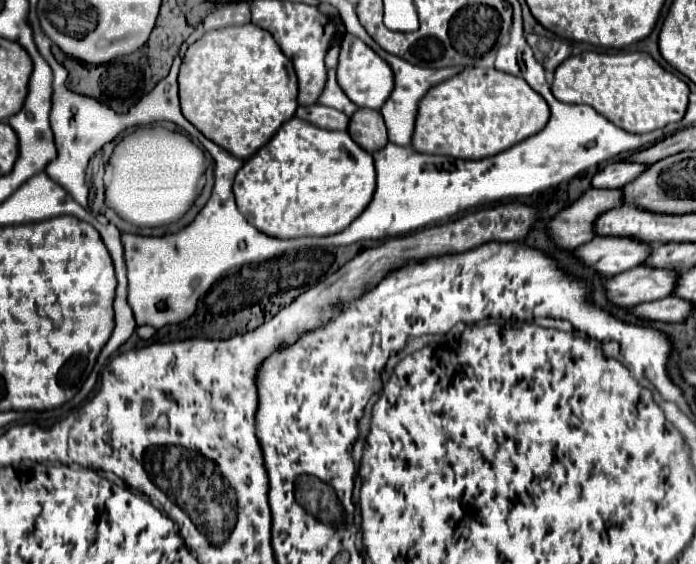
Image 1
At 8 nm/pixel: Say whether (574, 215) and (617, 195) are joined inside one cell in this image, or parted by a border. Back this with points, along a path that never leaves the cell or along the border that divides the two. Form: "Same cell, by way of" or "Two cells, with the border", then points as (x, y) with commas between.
Same cell, by way of (595, 208)

